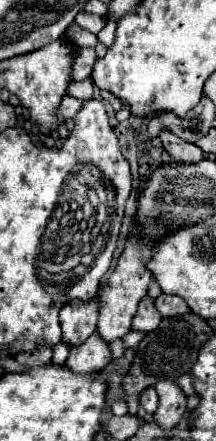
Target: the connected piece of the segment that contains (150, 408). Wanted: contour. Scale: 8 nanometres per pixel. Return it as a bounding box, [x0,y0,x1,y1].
[140,388,158,414]

